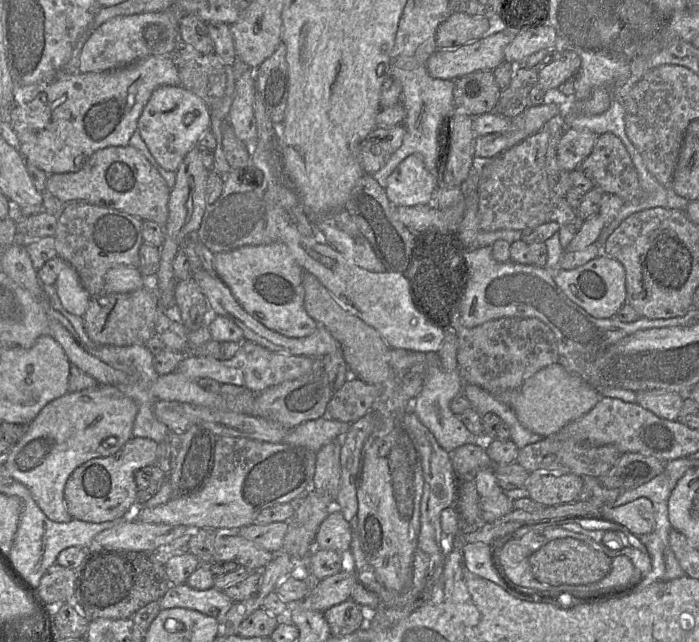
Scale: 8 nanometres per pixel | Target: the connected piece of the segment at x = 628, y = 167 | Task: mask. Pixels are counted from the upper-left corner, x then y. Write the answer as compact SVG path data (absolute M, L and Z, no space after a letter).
M613 133L599 135L591 153L579 169L590 178L595 188L632 201L640 191L637 170L623 142Z

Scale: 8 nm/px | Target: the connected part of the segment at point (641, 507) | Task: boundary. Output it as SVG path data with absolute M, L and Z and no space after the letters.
M645 497L617 507L604 505L601 507L600 518L619 524L636 536L646 535L655 527L653 505Z

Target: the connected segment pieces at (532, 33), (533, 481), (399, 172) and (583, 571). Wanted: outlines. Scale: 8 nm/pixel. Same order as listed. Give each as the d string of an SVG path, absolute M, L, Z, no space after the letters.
M549 23L527 28L513 35L504 49L504 61L520 65L531 54L553 49L556 43L556 31Z
M551 471L531 472L525 485L528 497L544 505L577 501L583 486L581 476Z
M412 154L405 158L387 178L385 192L393 205L411 207L429 204L435 188L436 177L427 170L420 155Z
M567 537L549 541L529 557L536 580L551 586L587 585L603 579L611 569L612 558L582 541Z

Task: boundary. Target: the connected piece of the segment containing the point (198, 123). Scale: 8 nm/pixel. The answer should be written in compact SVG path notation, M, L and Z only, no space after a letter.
M165 85L152 92L138 119L136 130L157 164L167 171L176 172L186 154L210 130L210 125L210 109L200 97L181 85Z

